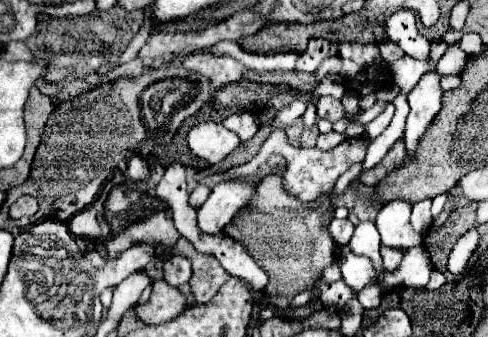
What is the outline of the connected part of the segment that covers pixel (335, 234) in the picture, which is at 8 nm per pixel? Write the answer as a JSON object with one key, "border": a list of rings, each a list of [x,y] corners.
{"border":[[[332,220],[330,222],[330,234],[338,244],[348,244],[348,240],[352,238],[352,230],[350,230],[350,222],[348,220]]]}

